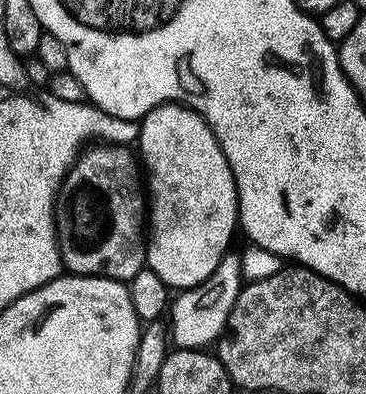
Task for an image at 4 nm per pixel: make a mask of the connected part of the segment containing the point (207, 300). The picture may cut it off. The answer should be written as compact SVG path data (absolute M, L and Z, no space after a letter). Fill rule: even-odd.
M229 252L205 284L182 291L174 299L169 312L169 336L172 343L183 350L202 350L216 345L227 331L229 316L236 307L244 285L242 255Z

